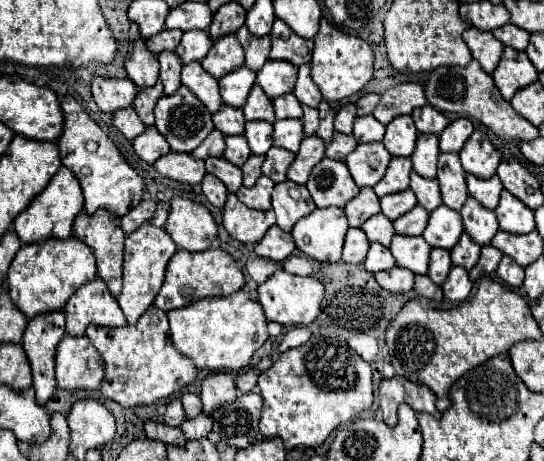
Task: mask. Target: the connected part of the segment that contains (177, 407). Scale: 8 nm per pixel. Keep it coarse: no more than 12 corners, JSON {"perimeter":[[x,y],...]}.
{"perimeter":[[179,399],[165,405],[163,421],[179,427],[185,413]]}

